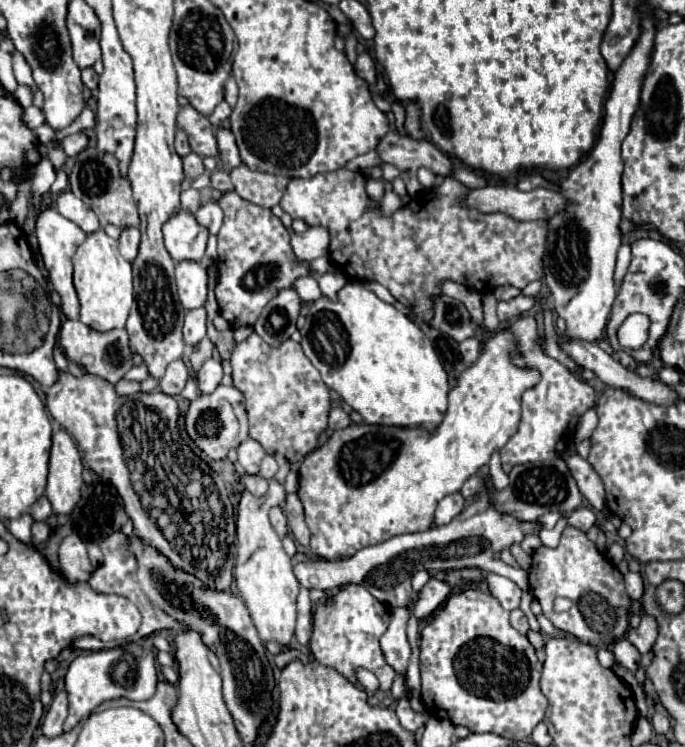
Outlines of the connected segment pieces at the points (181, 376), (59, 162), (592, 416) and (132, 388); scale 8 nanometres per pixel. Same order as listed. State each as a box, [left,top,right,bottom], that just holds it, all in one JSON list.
[[159,360,189,396],[49,144,65,170],[575,408,597,442],[115,380,141,394]]

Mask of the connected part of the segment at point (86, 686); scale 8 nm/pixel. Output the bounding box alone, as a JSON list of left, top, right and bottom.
[63,642,159,730]

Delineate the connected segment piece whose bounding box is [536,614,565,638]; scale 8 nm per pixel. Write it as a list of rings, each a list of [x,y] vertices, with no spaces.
[[[542,614],[537,615],[537,620],[540,625],[540,630],[554,638],[564,638],[565,633],[558,628],[555,628],[551,622]]]

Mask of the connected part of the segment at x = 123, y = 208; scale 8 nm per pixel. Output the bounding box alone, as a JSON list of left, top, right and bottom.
[69,146,139,228]

